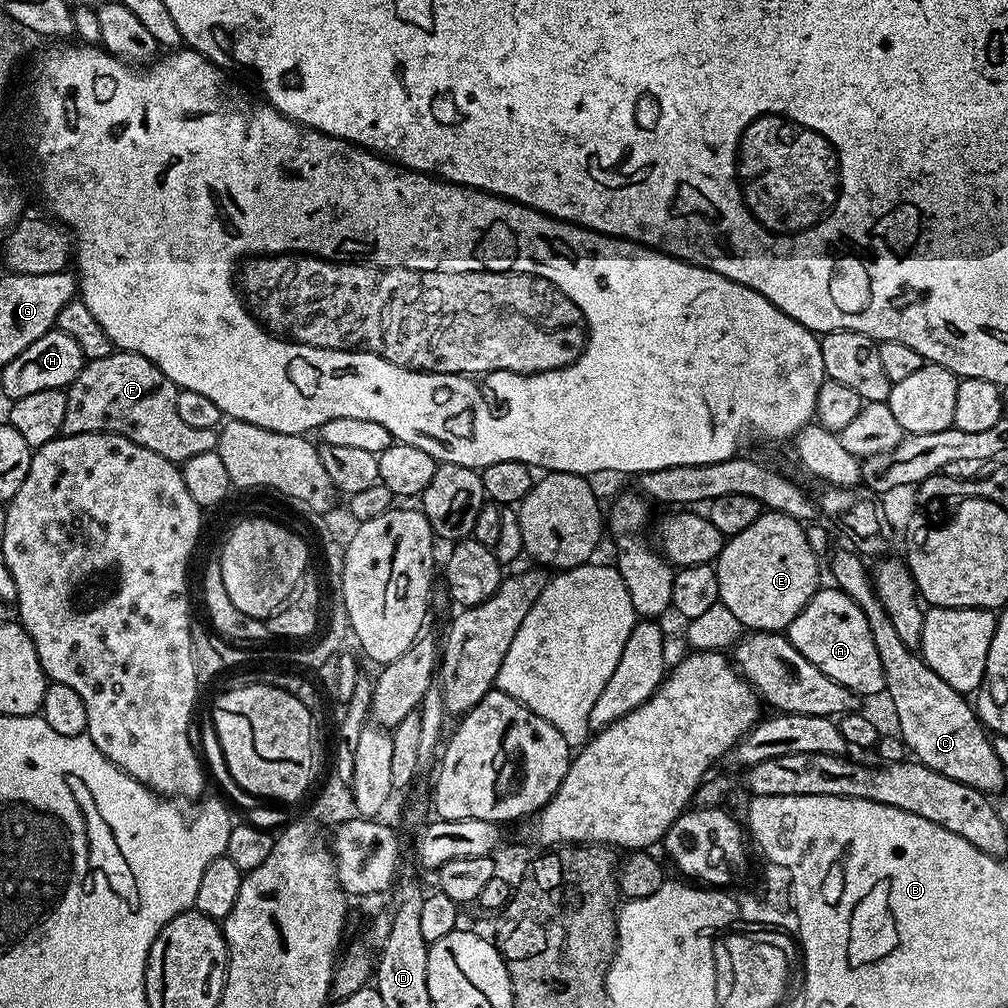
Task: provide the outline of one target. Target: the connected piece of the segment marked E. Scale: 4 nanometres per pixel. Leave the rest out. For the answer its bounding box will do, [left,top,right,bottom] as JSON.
[714,511,818,632]

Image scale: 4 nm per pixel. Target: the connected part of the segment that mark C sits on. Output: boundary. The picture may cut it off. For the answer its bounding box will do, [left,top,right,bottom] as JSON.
[831,550,1006,794]

